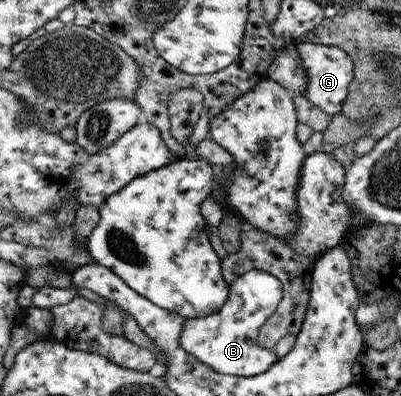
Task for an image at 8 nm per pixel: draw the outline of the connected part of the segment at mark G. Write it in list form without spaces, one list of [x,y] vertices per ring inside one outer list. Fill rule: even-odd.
[[[299,41],[296,47],[308,74],[308,88],[305,88],[306,99],[330,116],[341,112],[355,77],[355,64],[350,54],[333,45],[318,45]]]

